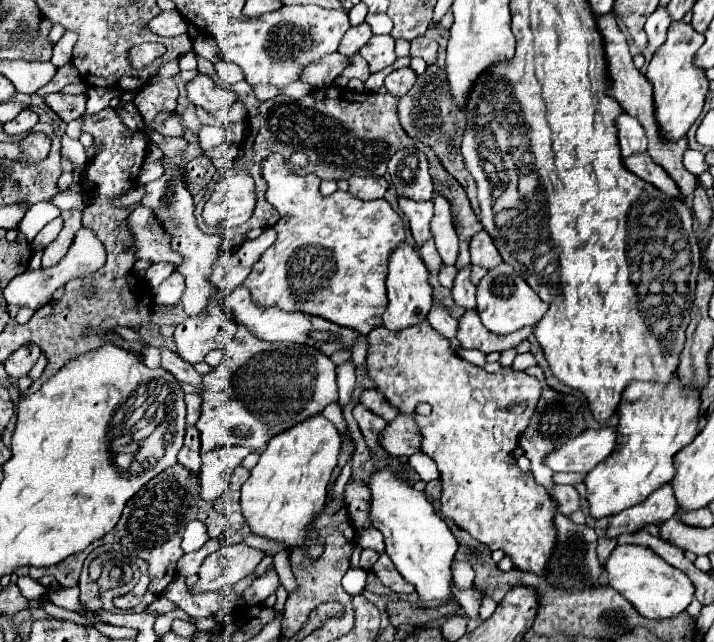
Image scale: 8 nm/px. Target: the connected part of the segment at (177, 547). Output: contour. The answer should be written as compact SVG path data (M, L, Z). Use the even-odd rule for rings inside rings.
M177 462L171 468L167 468L165 472L157 474L153 480L149 480L149 484L145 484L145 488L141 488L129 500L129 504L125 504L121 520L115 524L113 532L107 532L101 540L95 540L95 544L101 546L107 542L119 542L119 544L127 546L127 550L133 556L139 556L149 562L151 584L149 584L147 594L143 596L143 602L133 608L135 612L145 610L153 600L157 600L163 594L163 588L169 586L169 582L175 578L177 560L183 556L181 536L183 536L187 522L201 520L207 526L209 536L219 538L219 540L229 538L243 528L245 518L243 518L241 506L239 506L239 492L247 478L249 478L249 472L243 466L235 468L231 482L229 482L229 492L225 492L221 498L217 498L213 502L205 502L205 500L201 500L199 474L189 472L185 466L181 466Z

